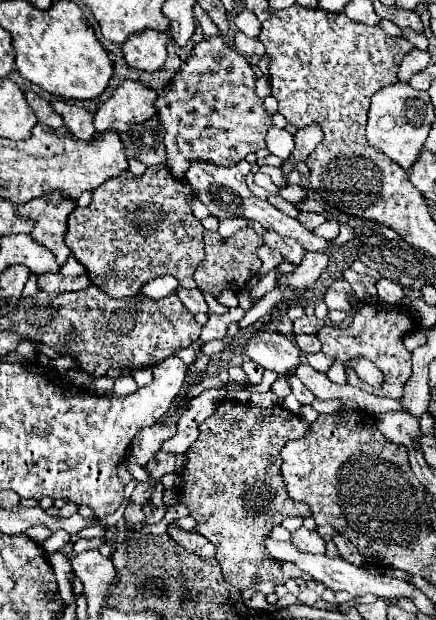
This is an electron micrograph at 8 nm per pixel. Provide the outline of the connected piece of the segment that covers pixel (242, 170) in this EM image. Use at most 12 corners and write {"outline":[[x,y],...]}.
{"outline":[[190,165],[188,185],[210,215],[246,217],[296,239],[306,251],[328,243],[252,195],[234,167]]}

